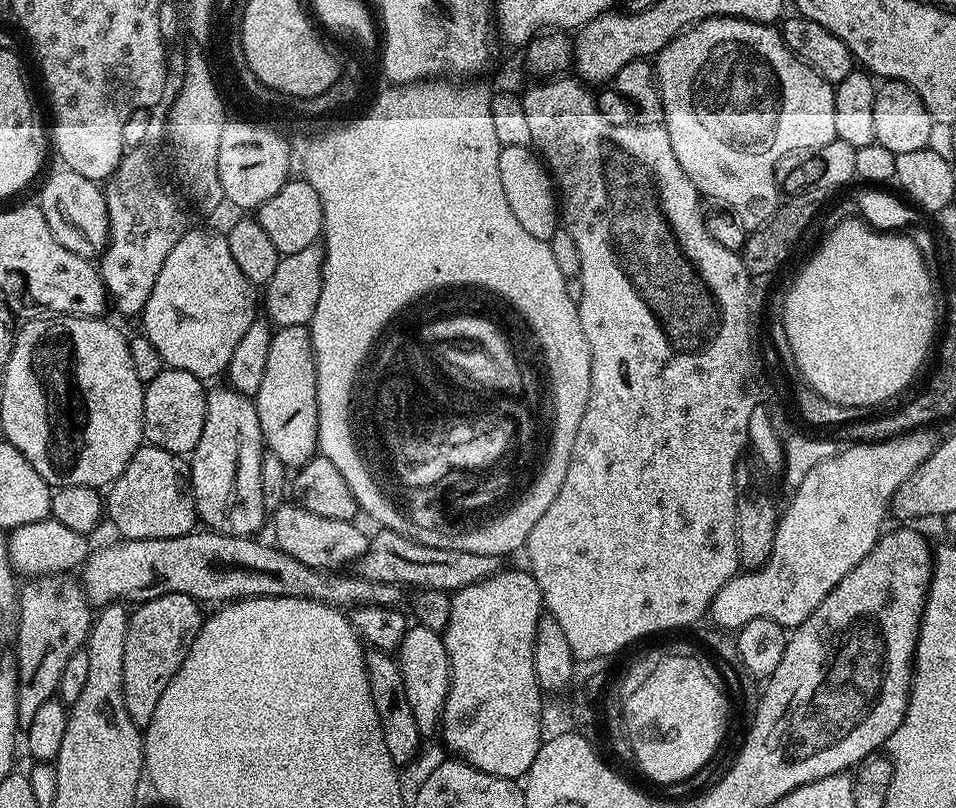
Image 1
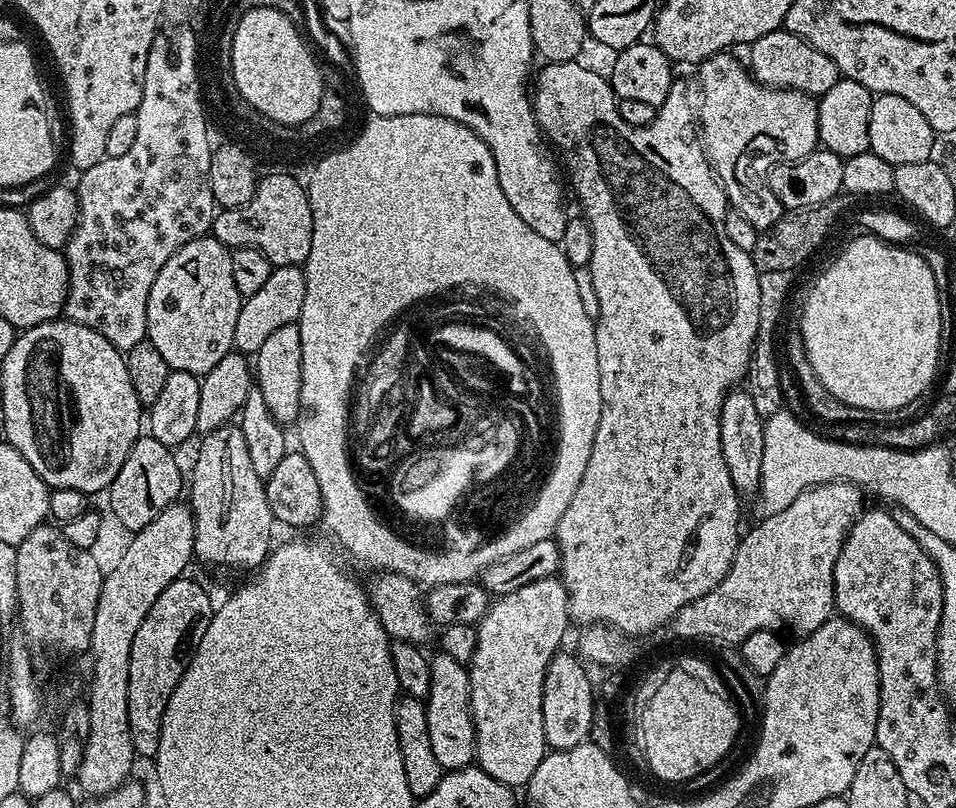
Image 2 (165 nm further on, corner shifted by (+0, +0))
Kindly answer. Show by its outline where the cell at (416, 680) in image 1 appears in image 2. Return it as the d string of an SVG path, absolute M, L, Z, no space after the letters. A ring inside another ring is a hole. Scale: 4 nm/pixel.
M443 654L430 660L430 690L424 705L426 726L430 726L430 747L446 770L467 768L476 758L476 731L472 721L472 691L468 668Z

